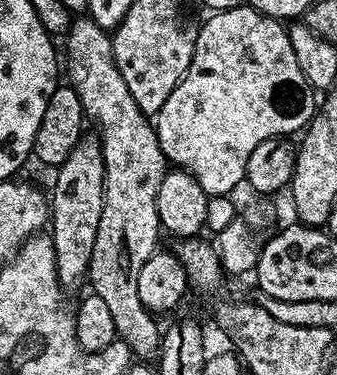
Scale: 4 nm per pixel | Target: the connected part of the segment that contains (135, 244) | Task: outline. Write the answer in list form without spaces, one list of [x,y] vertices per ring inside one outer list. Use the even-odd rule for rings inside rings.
[[[88,16],[74,18],[77,19],[70,24],[69,35],[65,38],[65,54],[63,50],[64,61],[65,58],[69,61],[67,82],[79,96],[85,109],[86,119],[92,125],[94,122],[95,125],[101,126],[99,137],[103,152],[103,188],[105,189],[103,216],[99,216],[99,228],[95,232],[95,248],[91,252],[87,282],[92,293],[98,294],[106,302],[115,320],[117,337],[128,344],[129,349],[133,351],[134,359],[156,359],[161,352],[163,330],[160,325],[157,327],[158,319],[146,310],[143,300],[139,300],[139,271],[158,249],[157,234],[162,233],[157,211],[157,197],[159,184],[163,184],[167,173],[165,154],[157,139],[156,125],[151,121],[150,115],[144,114],[139,104],[135,104],[135,98],[127,89],[127,83],[123,81],[123,76],[119,76],[119,68],[113,59],[112,37],[103,28],[99,28],[99,24],[95,24],[93,18]]]

